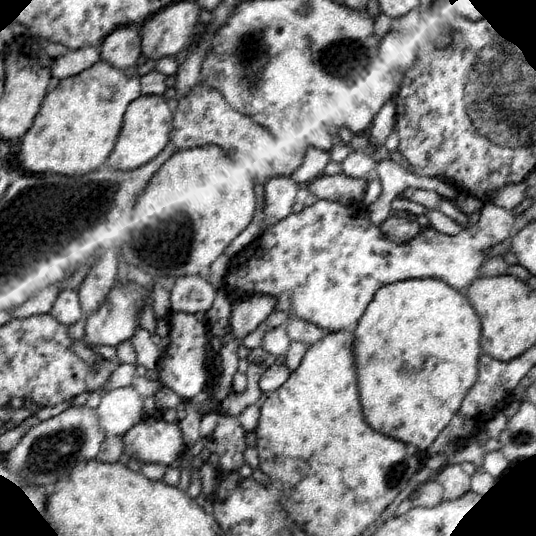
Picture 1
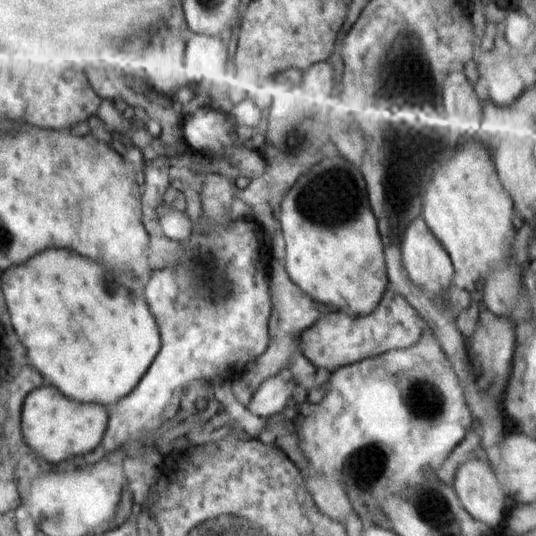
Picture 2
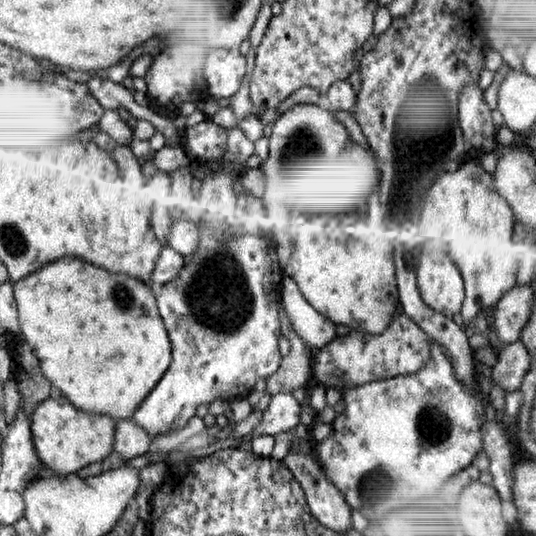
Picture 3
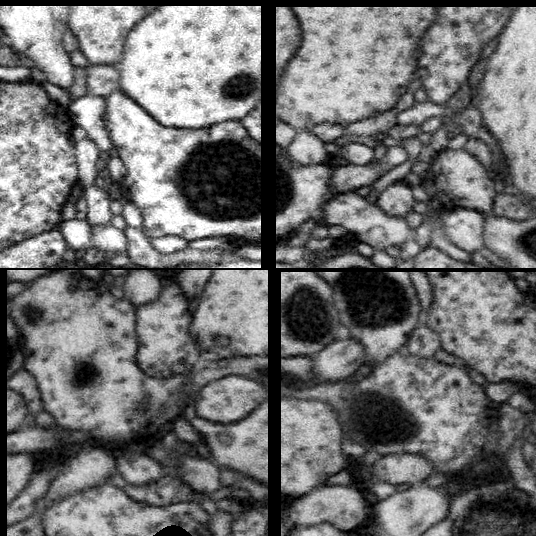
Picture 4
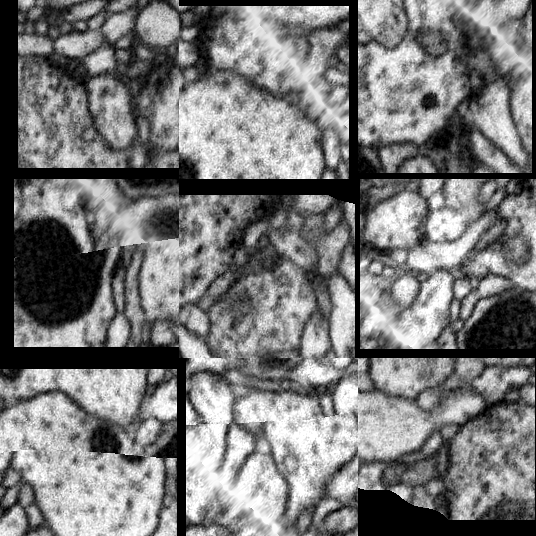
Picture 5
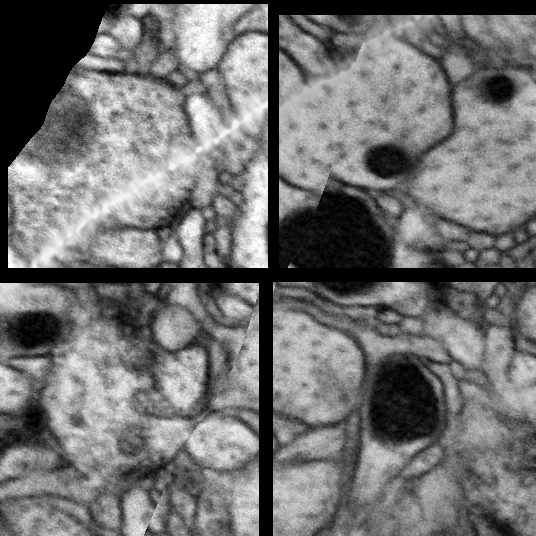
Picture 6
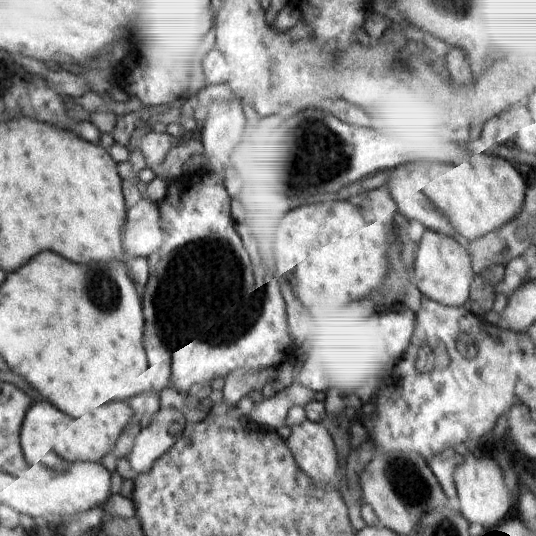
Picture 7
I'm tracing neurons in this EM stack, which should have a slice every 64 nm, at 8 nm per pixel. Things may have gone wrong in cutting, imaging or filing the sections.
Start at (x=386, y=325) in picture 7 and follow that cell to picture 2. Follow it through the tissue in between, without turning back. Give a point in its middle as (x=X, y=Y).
(x=337, y=340)

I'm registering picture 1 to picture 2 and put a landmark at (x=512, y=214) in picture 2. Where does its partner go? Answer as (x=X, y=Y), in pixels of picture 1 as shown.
(x=50, y=93)

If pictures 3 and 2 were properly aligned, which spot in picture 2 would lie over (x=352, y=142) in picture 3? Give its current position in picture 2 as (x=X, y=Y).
(x=350, y=118)

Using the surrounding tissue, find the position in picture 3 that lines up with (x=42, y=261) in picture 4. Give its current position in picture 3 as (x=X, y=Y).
(x=319, y=468)

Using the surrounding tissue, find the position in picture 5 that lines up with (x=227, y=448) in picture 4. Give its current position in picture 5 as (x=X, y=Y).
(x=310, y=500)

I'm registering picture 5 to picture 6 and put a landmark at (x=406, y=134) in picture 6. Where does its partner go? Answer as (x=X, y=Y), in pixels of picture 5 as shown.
(x=73, y=433)

